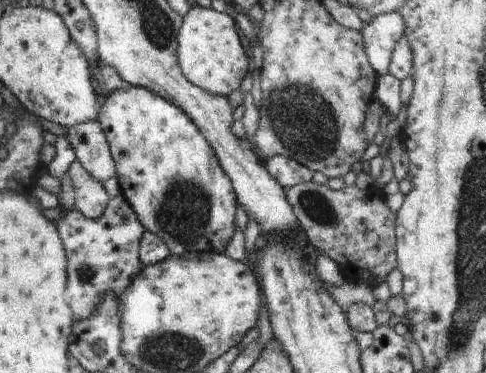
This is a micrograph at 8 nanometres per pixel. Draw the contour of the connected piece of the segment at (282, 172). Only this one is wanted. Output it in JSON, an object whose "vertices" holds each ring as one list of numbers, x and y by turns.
{"vertices":[[282,155,263,159,263,163,270,176,283,188,310,182,315,173,307,166]]}

